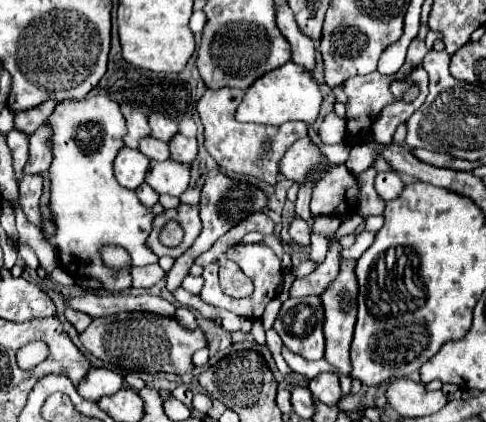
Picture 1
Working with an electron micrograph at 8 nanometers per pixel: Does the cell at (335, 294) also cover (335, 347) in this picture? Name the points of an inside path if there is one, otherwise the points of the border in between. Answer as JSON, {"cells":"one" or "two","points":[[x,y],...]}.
{"cells":"one","points":[[334,321]]}

